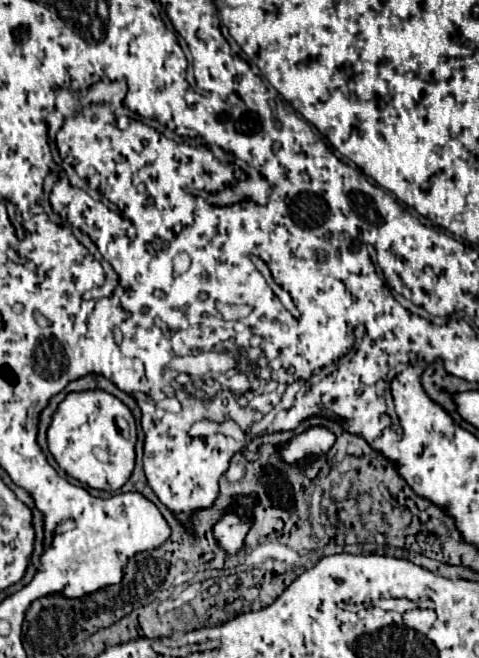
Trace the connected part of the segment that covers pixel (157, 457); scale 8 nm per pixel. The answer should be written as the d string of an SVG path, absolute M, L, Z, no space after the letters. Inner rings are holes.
M139 402L139 408L143 412L143 432L145 432L145 454L143 454L143 468L149 486L165 504L175 518L181 522L181 526L195 534L193 518L191 514L195 510L213 508L215 500L219 498L219 478L229 466L229 460L235 452L239 452L245 442L235 442L233 438L227 438L223 434L215 434L209 438L191 438L189 428L193 422L185 414L173 414L167 412L155 402Z

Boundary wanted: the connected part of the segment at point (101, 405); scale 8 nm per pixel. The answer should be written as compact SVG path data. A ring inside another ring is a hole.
M103 390L73 392L67 394L67 398L59 404L59 410L47 432L49 450L55 456L57 464L71 478L77 478L81 480L81 484L87 484L95 490L119 490L129 480L135 468L135 446L121 436L121 430L115 424L117 414L123 414L129 420L131 428L135 428L131 410L123 406L123 402L115 396ZM63 456L67 456L69 466L63 466Z

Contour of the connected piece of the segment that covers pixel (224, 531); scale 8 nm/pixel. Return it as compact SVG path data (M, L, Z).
M241 498L237 506L233 506L233 512L225 514L223 520L213 528L213 536L221 544L221 548L229 554L237 552L243 546L243 538L249 530L249 518L245 516L245 510L253 506L251 498Z

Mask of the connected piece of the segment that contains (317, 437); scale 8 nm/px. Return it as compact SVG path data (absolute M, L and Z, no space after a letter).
M309 428L307 432L295 436L287 448L281 448L281 456L285 462L303 462L305 456L317 458L325 454L333 442L335 436L327 428Z

